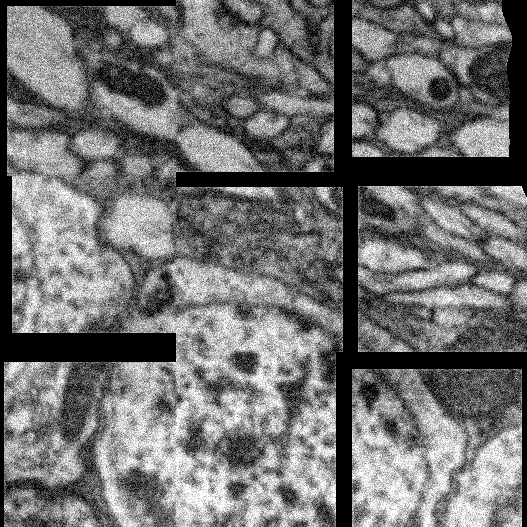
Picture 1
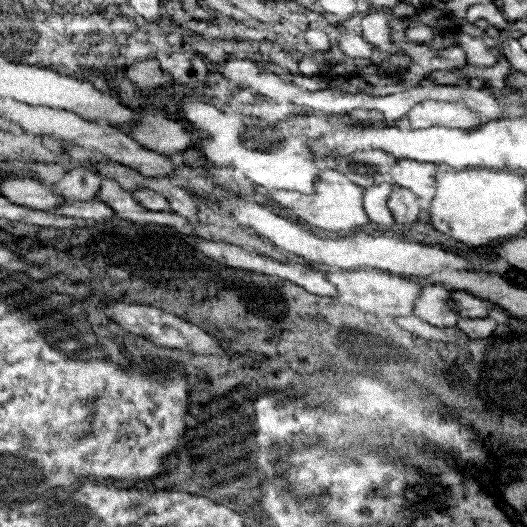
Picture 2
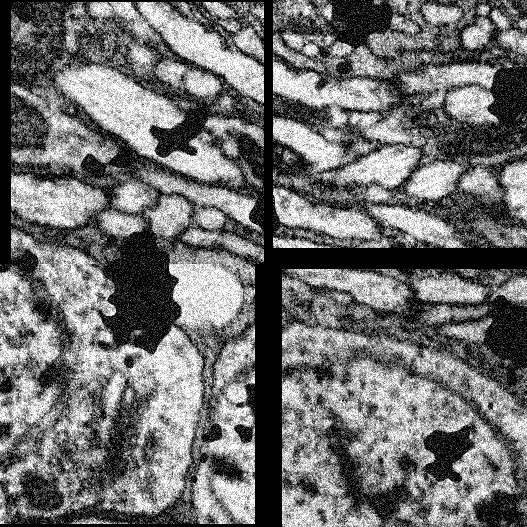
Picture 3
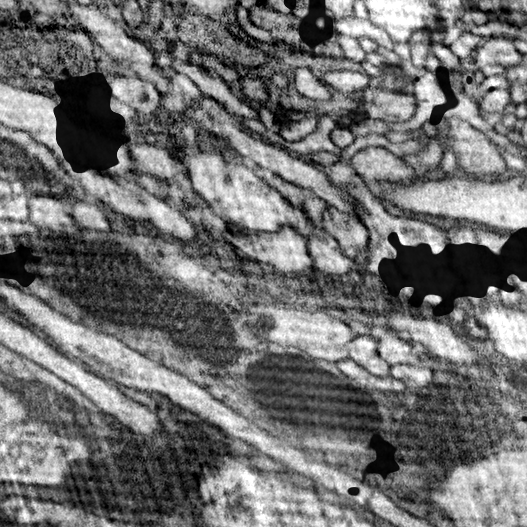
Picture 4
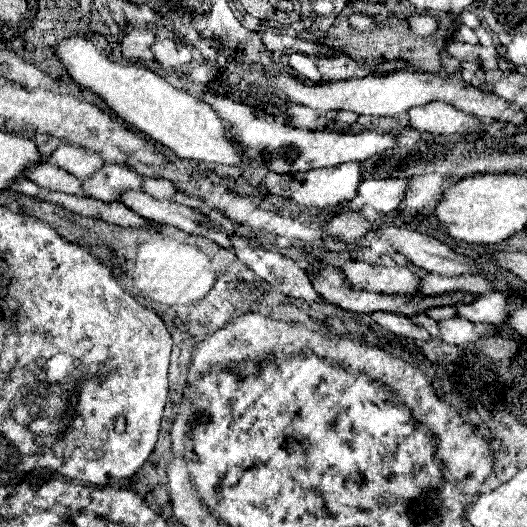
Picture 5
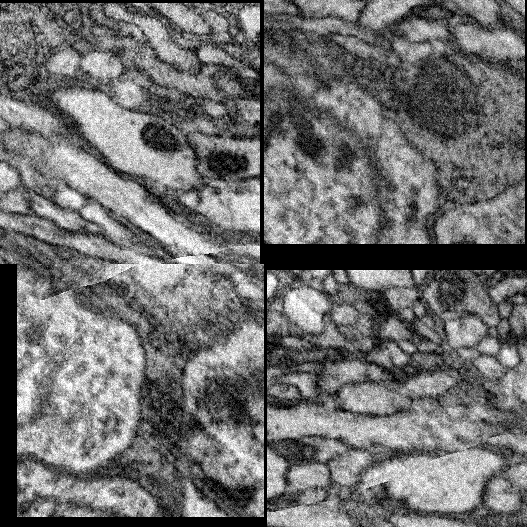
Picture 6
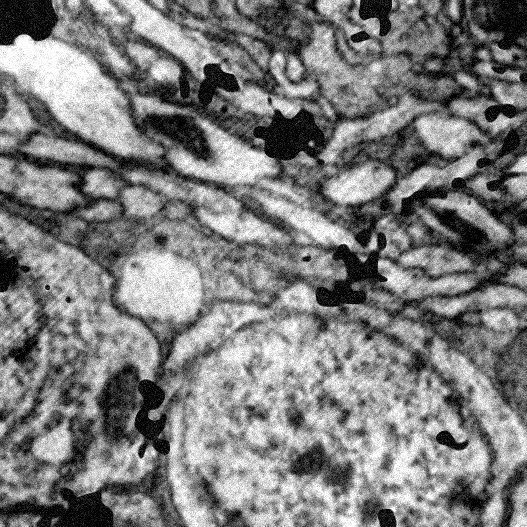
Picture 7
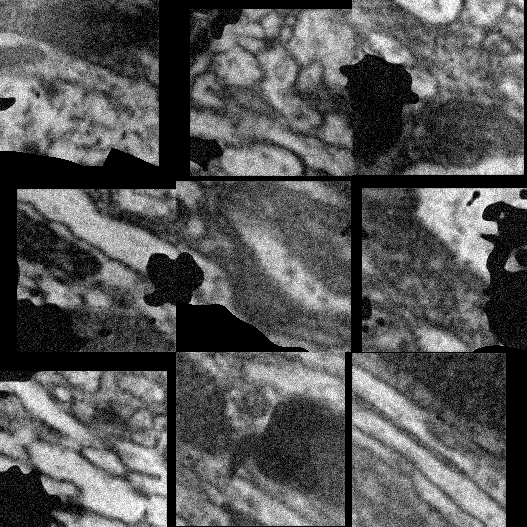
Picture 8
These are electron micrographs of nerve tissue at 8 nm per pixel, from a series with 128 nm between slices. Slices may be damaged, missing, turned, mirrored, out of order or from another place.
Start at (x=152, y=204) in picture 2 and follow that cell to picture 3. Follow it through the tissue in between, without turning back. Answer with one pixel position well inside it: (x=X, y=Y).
(x=209, y=219)

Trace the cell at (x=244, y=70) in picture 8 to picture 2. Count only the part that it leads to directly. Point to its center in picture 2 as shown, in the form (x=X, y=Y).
(x=428, y=114)

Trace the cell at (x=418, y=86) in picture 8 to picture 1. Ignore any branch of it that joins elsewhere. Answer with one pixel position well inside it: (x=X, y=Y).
(x=450, y=318)

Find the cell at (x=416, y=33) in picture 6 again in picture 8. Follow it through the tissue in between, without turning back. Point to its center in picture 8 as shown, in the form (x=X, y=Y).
(x=393, y=53)

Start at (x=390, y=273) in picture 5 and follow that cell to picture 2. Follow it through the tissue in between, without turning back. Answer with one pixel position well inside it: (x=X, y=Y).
(x=386, y=295)

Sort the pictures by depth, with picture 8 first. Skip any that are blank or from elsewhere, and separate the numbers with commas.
8, 4, 2, 6, 5, 3, 7, 1

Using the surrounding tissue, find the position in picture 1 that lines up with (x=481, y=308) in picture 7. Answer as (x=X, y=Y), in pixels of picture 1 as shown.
(x=421, y=304)

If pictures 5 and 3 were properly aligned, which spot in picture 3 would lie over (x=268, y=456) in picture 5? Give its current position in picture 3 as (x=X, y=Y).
(x=330, y=477)

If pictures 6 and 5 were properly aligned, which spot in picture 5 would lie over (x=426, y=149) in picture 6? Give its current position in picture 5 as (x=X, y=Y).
(x=457, y=430)

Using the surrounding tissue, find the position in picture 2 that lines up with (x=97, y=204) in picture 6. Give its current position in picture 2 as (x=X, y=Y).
(x=193, y=205)

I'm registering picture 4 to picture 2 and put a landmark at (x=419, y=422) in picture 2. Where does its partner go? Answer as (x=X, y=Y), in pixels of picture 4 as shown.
(x=352, y=467)

